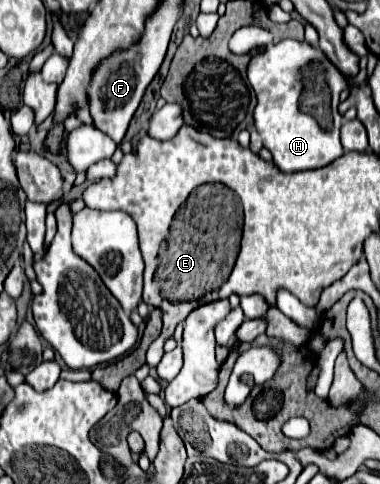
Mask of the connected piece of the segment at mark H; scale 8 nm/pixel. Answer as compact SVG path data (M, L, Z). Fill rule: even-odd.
M296 39L272 43L250 59L248 81L256 93L254 129L280 171L318 169L344 153L340 143L342 117L338 113L338 97L344 89L350 89L350 81L326 59L320 47ZM310 63L316 63L320 73L300 77L300 69Z

